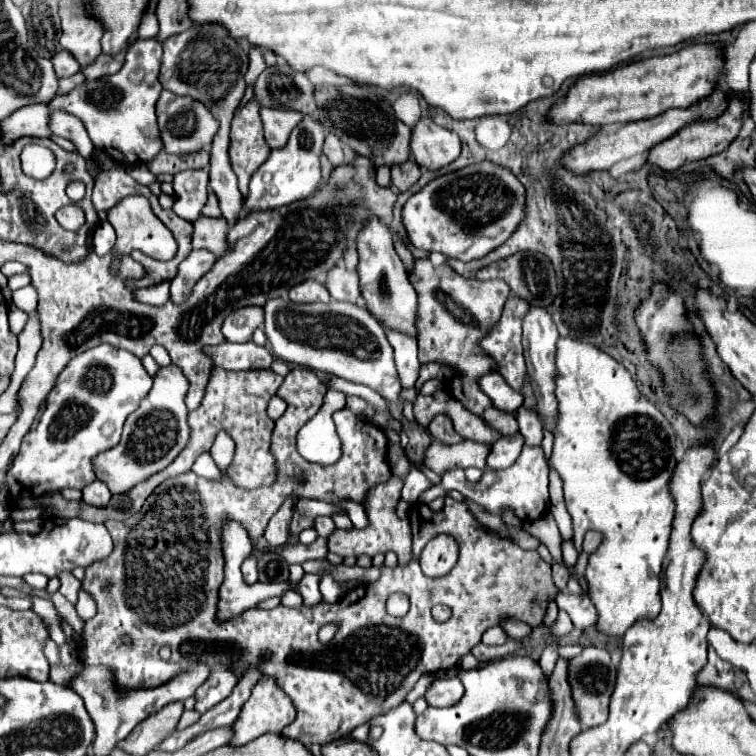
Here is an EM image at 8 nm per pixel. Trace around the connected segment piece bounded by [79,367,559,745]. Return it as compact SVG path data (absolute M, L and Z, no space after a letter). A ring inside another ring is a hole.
M295 367L295 369L291 369L291 373L283 379L281 387L277 389L277 395L283 397L283 401L287 403L287 409L285 409L285 413L277 419L275 429L273 429L273 439L271 439L271 453L273 453L273 457L275 457L275 465L277 465L277 477L275 477L273 485L269 485L269 487L257 487L257 489L253 489L253 491L245 491L245 489L241 489L241 487L235 487L235 483L231 483L231 477L227 475L227 471L221 473L221 479L219 479L219 481L203 479L203 477L195 475L193 471L189 471L189 473L183 473L183 475L177 475L177 477L173 477L173 479L163 481L163 483L161 483L161 485L147 497L147 501L143 503L141 511L135 513L131 519L125 519L125 521L107 521L107 523L105 523L105 527L109 529L109 533L111 533L111 537L113 537L115 549L113 549L113 553L111 553L107 559L103 559L101 563L93 563L93 565L85 571L83 589L97 601L97 615L91 617L89 621L85 621L83 635L81 635L81 645L79 645L79 661L81 661L83 665L105 665L105 667L109 667L109 669L115 673L115 687L117 687L119 691L149 689L149 687L163 685L165 681L169 681L169 679L175 677L177 673L185 671L185 665L195 665L195 663L209 663L209 665L215 665L215 663L229 663L239 675L243 675L251 663L261 663L261 671L263 671L263 675L271 675L271 677L275 677L277 683L279 683L279 687L291 697L291 701L293 701L293 705L295 705L295 709L297 709L297 717L295 717L295 721L293 721L291 725L285 727L285 733L283 733L283 735L289 737L289 739L301 741L303 745L313 745L313 743L317 743L317 745L325 745L325 743L331 743L331 741L335 741L335 739L343 739L343 737L351 735L351 731L353 731L355 727L367 723L371 717L375 717L375 715L383 715L383 713L391 711L393 707L397 707L399 703L403 703L405 697L407 697L407 693L413 689L413 685L417 683L417 679L419 679L423 673L437 673L439 669L455 667L455 665L461 661L463 655L467 655L477 643L481 643L481 637L483 637L483 633L485 633L489 627L501 625L501 623L503 623L505 619L509 619L509 617L515 617L515 619L519 619L519 621L523 621L523 623L527 623L527 625L531 625L531 627L541 627L541 625L543 625L543 619L545 619L545 613L547 613L547 609L549 609L549 601L555 601L555 595L559 593L559 589L555 587L555 583L553 583L553 579L551 579L551 565L547 565L547 563L539 557L537 551L525 551L525 549L521 549L519 545L515 545L513 541L503 539L503 537L499 537L499 535L495 535L495 533L489 533L489 529L473 517L473 513L469 511L469 507L467 507L463 501L455 501L455 499L451 499L451 497L445 497L445 507L443 507L443 511L439 511L439 513L433 513L425 503L417 503L417 505L411 507L409 521L411 521L411 531L413 531L413 561L411 561L407 567L395 567L395 569L383 567L383 569L381 569L383 573L381 573L379 581L375 581L375 583L371 583L371 585L359 585L359 587L347 591L347 595L345 595L339 603L331 603L331 605L329 605L329 603L317 603L315 607L301 605L301 607L297 607L297 609L293 609L293 607L283 607L283 605L279 605L279 607L275 607L275 609L247 609L245 613L241 613L239 617L231 619L231 621L227 621L227 623L217 623L217 621L213 619L213 615L215 615L217 593L219 593L219 585L221 585L221 581L223 581L223 565L225 565L223 551L221 551L223 523L227 523L227 521L243 523L247 535L249 535L251 539L259 539L259 537L263 535L263 531L265 531L269 519L279 511L279 507L281 507L287 499L295 499L295 501L297 501L297 499L315 499L315 501L325 501L325 503L355 501L355 503L359 503L359 505L365 505L365 501L367 501L367 491L371 491L371 487L377 487L379 483L385 483L385 481L391 477L391 467L389 467L389 463L387 463L387 435L383 433L381 427L373 425L373 421L363 421L363 419L359 419L359 417L357 417L353 411L349 411L347 407L341 409L341 411L337 411L337 413L333 415L333 421L335 421L335 425L337 425L337 433L339 433L339 437L343 439L343 457L341 457L335 465L329 465L329 467L313 465L313 463L305 461L301 455L297 455L297 449L295 449L295 435L297 435L297 431L299 431L299 429L301 429L301 427L303 427L303 425L305 425L305 423L319 411L319 407L321 407L321 403L323 403L323 397L325 397L325 385L321 383L321 379L319 379L313 371L307 371L305 367ZM293 475L299 477L299 479L305 477L305 483L303 483L303 485L297 485L295 479L291 481ZM441 533L449 533L449 535L453 535L453 537L457 539L457 543L459 543L459 561L457 561L457 565L453 567L453 571L451 571L447 577L441 577L441 579L427 579L427 577L423 575L423 571L421 571L417 559L419 559L421 549L423 549L435 535L441 535ZM395 591L403 591L403 593L409 597L409 601L411 601L411 609L409 609L409 613L407 613L405 617L391 617L391 615L385 611L385 603L387 603L389 595L395 593ZM437 603L441 603L441 605L449 605L449 607L453 609L453 615L451 615L449 621L445 621L445 623L437 623L437 621L433 619L433 615L431 615L431 607L437 605ZM329 623L333 623L333 625L337 627L337 633L335 633L335 637L333 637L327 645L323 645L323 643L319 641L317 633L319 633L319 629L321 629L323 625L329 625ZM163 645L169 645L171 651L173 651L173 653L171 653L171 659L167 659L167 661L163 661L163 659L159 657L159 649L161 649Z

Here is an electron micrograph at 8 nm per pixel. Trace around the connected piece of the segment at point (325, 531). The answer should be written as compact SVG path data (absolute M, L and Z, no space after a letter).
M317 517L315 519L315 531L323 537L323 539L329 539L331 537L331 531L335 531L335 523L331 517Z

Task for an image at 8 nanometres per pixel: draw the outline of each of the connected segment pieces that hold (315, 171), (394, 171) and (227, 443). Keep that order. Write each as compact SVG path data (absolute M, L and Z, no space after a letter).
M305 115L303 121L291 131L291 137L283 149L273 149L269 159L255 171L251 183L249 183L249 195L245 199L245 211L253 209L275 209L281 205L289 205L293 201L301 201L311 197L317 191L317 185L321 181L321 163L319 155L323 149L323 127L321 123Z
M413 161L391 167L391 181L399 191L411 189L411 185L415 185L419 181L419 177L421 177L421 169Z
M219 433L215 443L213 443L213 447L211 447L211 455L213 455L217 467L219 469L227 469L229 463L233 461L234 453L235 443L233 443L233 439L227 433Z

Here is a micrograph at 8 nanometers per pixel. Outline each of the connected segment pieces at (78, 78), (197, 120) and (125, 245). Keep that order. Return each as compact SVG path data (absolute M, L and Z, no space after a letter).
M79 71L77 75L73 75L73 77L67 77L67 79L61 79L59 81L59 87L61 87L61 91L63 93L67 93L67 91L73 91L79 83L85 83L85 75Z
M163 91L157 101L157 121L167 153L191 153L205 149L213 143L215 133L219 131L219 121L215 119L209 107L205 107L197 99L173 95L171 91Z
M125 197L123 201L119 201L113 209L107 211L107 221L113 225L115 233L117 233L117 241L113 251L113 263L111 263L111 271L117 275L119 273L119 263L123 255L131 255L131 251L139 249L145 255L153 257L153 259L171 259L177 251L177 243L171 235L171 231L153 215L151 211L151 203L145 197Z

